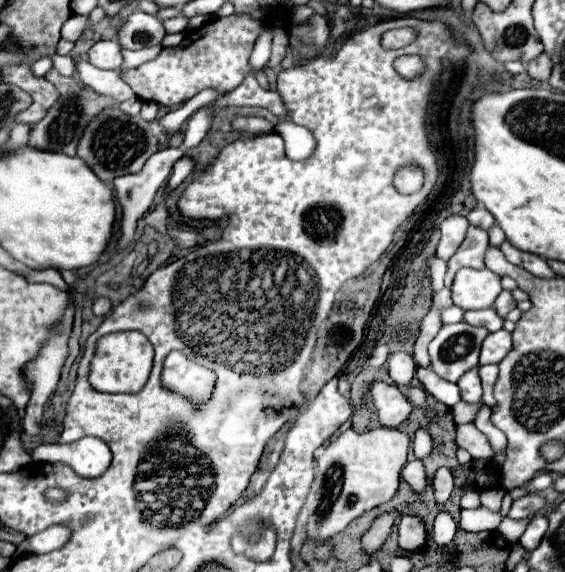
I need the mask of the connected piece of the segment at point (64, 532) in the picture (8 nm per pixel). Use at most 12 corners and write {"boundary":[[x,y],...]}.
{"boundary":[[52,525],[26,537],[20,553],[50,553],[60,549],[72,529]]}

